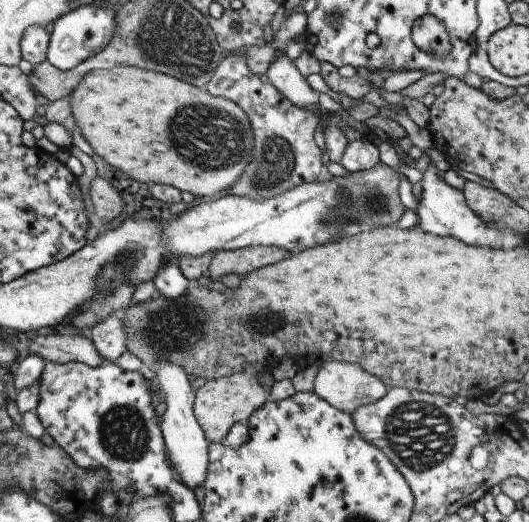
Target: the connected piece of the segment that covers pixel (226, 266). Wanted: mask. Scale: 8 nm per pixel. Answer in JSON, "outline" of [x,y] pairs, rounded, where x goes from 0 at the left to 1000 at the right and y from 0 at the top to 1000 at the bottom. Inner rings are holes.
{"outline":[[[461,473],[446,479],[414,479],[397,508],[399,536],[416,536],[423,525],[444,523],[454,533],[471,521],[518,506],[546,490],[543,479],[526,473]]]}

